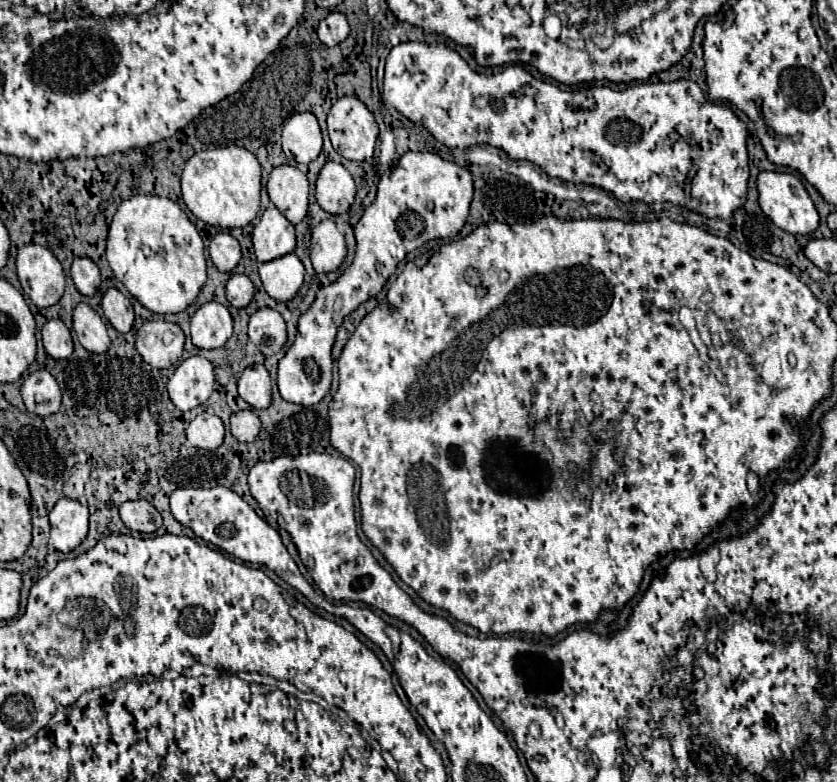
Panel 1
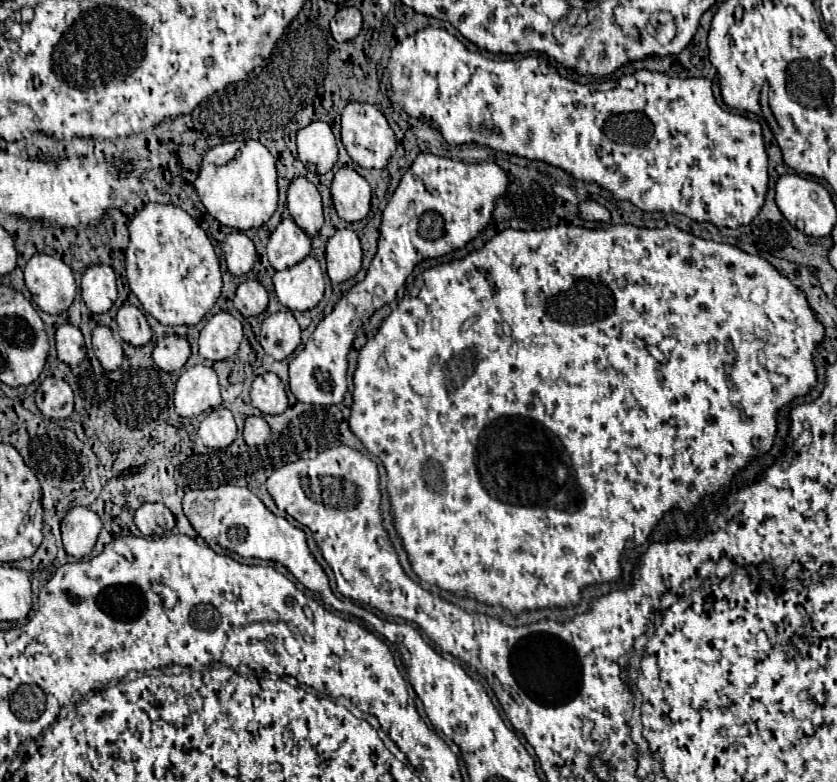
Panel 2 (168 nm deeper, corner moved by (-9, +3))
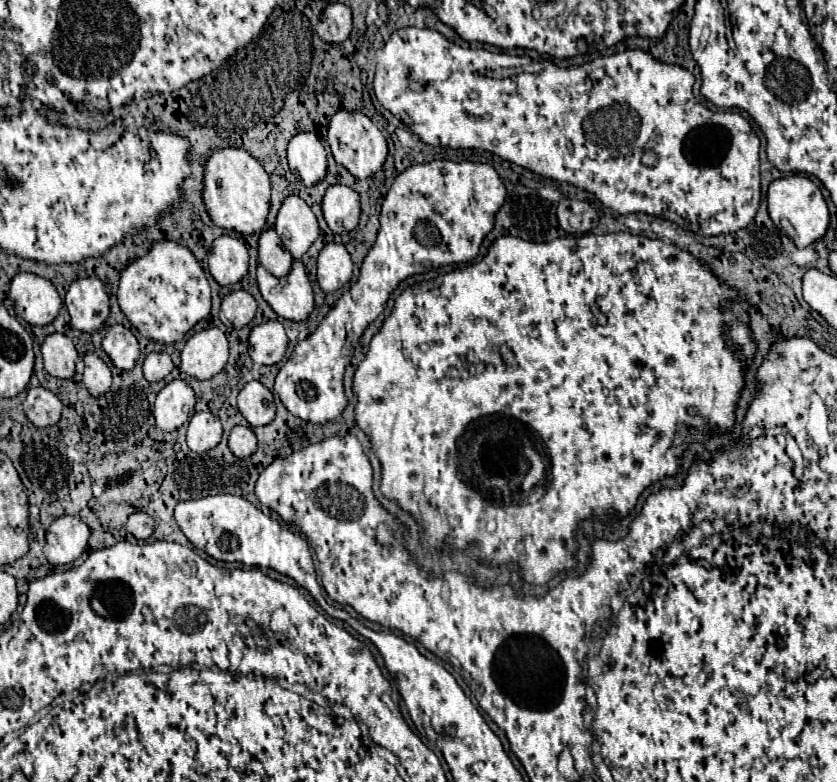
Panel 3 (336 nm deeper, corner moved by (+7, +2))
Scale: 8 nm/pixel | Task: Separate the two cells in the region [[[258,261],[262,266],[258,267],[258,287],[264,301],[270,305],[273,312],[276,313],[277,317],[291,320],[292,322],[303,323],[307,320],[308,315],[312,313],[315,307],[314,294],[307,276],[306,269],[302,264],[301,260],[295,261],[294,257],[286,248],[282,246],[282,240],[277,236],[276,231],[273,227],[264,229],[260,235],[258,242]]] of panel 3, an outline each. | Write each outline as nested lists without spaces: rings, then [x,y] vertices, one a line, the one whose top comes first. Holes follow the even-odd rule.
[[[273,227],[264,229],[258,242],[258,261],[269,274],[276,278],[288,276],[293,267],[294,257],[282,246],[282,240]]]
[[[301,260],[293,261],[288,276],[276,278],[264,266],[258,267],[258,287],[264,301],[277,317],[303,323],[315,307],[314,294]]]

